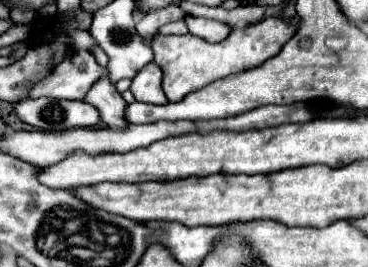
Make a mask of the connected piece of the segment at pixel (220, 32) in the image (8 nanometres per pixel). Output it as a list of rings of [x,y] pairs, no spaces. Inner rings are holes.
[[[185,16],[185,24],[193,36],[199,36],[207,42],[221,42],[231,32],[231,26],[227,24],[205,20],[205,18],[195,18],[195,16]]]

